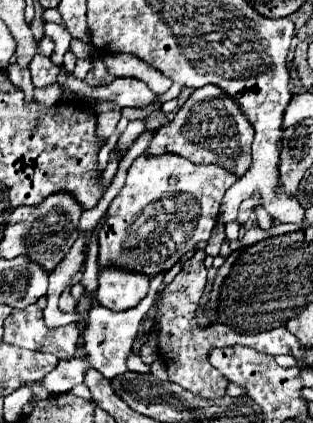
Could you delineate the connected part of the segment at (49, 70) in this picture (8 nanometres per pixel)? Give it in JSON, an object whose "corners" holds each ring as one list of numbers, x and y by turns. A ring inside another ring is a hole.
{"corners":[[37,51,37,55,33,57,31,65,31,81,35,85,35,89,45,89,51,85,57,85,57,77,59,77,59,67,51,63,49,57,41,55,41,51]]}

